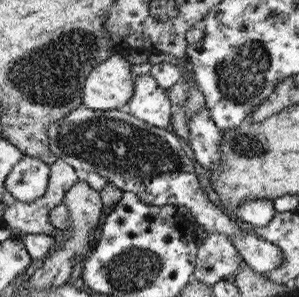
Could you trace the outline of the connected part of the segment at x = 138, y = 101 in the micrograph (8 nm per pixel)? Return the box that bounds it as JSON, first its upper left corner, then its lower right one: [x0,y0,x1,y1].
[121,73,171,130]

